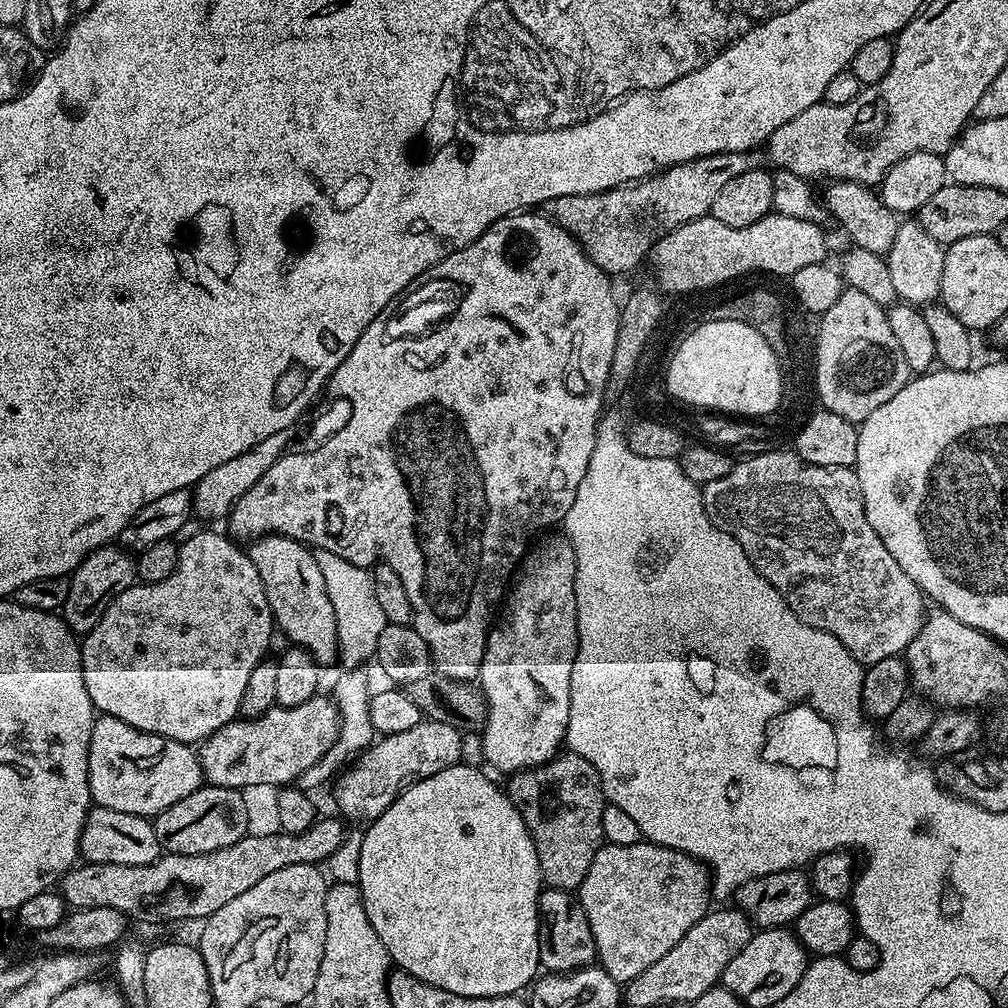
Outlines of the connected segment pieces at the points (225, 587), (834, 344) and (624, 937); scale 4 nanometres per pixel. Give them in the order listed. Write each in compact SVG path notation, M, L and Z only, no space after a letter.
M223 531L221 532L194 533L185 544L179 545L178 566L174 570L174 574L170 574L170 578L153 584L137 582L122 594L118 594L109 602L108 609L102 614L102 618L98 618L98 626L94 626L94 630L90 630L83 637L80 644L80 661L84 667L86 690L90 694L93 709L97 713L122 718L122 722L134 726L140 732L158 734L193 746L199 745L207 736L214 734L214 730L226 726L231 720L240 716L240 703L242 694L246 694L246 682L250 682L250 674L254 674L254 666L258 666L260 661L269 655L268 647L272 644L274 621L270 602L266 602L262 578L258 574L254 562L235 539L229 538Z
M845 287L838 302L819 320L820 329L814 332L814 385L824 403L823 411L863 422L878 406L890 402L910 379L906 357L890 330L885 305L874 302L862 290Z
M641 842L634 846L614 846L605 843L594 854L594 862L590 862L590 870L586 870L586 878L580 883L578 899L582 910L586 910L586 918L590 922L590 934L594 934L596 959L599 967L610 974L621 986L626 986L642 970L654 966L662 954L668 953L682 934L698 922L710 910L710 869L701 860L682 854L678 850L670 850L666 846L658 846Z

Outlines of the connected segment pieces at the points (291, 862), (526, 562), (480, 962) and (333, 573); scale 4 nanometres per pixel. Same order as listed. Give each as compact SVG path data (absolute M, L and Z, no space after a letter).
M332 816L317 819L298 836L279 830L265 836L249 834L234 842L234 846L222 846L222 850L210 854L161 854L146 866L84 862L73 866L63 876L58 882L58 891L65 905L72 910L110 906L124 913L125 917L141 920L144 924L160 924L163 920L200 922L212 916L214 910L222 910L222 906L238 898L238 894L250 890L250 886L262 882L266 874L274 874L274 870L303 864L323 865L342 844L346 833L345 821Z
M559 535L548 536L541 544L533 543L529 547L507 593L504 617L502 612L498 623L489 631L480 663L478 683L488 703L488 717L481 738L483 763L493 764L505 774L548 763L561 751L566 740L570 718L570 674L574 670L580 639L576 617L576 555L567 535Z
M458 763L446 770L438 770L438 774L430 774L430 778L422 778L415 784L408 785L381 816L363 829L358 880L362 902L366 906L366 918L370 918L374 934L382 938L382 946L386 946L391 963L399 971L409 972L414 978L435 988L450 990L450 994L474 998L514 996L523 993L537 979L542 968L538 910L542 877L538 866L538 854L534 850L534 842L530 838L526 822L522 822L522 814L512 805L512 799L508 797L507 791L501 785L499 788L490 777L483 776L482 772L479 767L468 767L464 763Z
M321 548L315 549L314 562L318 562L318 570L322 570L322 582L326 582L330 606L334 606L334 622L338 622L336 633L340 647L339 663L352 669L342 673L336 680L334 699L340 710L340 737L334 742L334 746L330 746L328 753L299 778L298 786L309 794L315 793L315 788L322 787L328 779L329 783L341 771L342 765L348 762L348 758L350 760L358 756L374 742L377 733L370 722L373 689L368 688L367 674L356 667L375 657L378 638L389 624L377 601L377 595L374 594L374 582L369 569L354 566L354 562L346 562L346 558L338 558L338 554L330 554L330 550Z

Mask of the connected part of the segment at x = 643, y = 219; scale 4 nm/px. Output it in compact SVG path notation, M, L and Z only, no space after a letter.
M723 152L710 154L690 162L682 162L678 166L670 166L655 176L648 176L634 184L623 184L620 188L611 188L605 192L594 194L574 194L566 198L554 198L548 201L546 208L551 219L562 227L583 246L585 254L606 273L632 272L656 247L665 234L700 216L709 215L714 206L714 198L730 182L730 178L738 178L738 174L746 174L746 170L757 167L752 152Z

